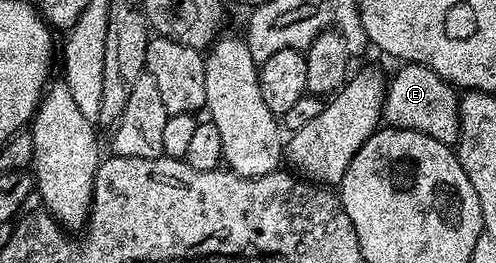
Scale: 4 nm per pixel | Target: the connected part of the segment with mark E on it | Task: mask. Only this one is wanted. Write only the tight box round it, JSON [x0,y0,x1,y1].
[382,62,460,146]

